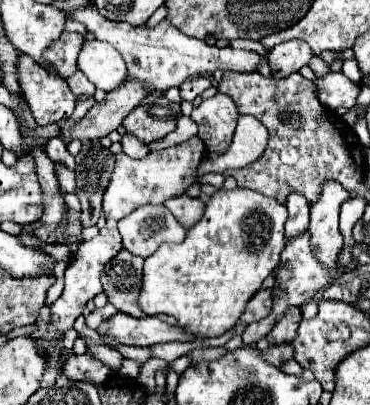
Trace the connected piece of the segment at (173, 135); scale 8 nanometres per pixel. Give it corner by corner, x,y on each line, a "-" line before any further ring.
182,116
182,118
178,120
178,126
176,126
174,132
170,132
166,138
150,142
148,148
150,148
150,150
162,150
162,148
168,148
168,146
176,146
176,144
182,144
182,142
186,142
188,138
196,136
196,132
198,132
198,130
196,130
196,124
194,124
188,116

